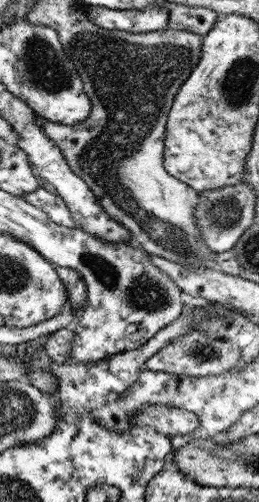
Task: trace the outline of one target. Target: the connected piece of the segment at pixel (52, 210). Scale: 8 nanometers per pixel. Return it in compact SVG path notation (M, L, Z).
M41 186L34 192L23 194L22 198L45 212L52 222L67 227L74 226L72 213L67 209L66 203L60 198L60 195L52 194Z

